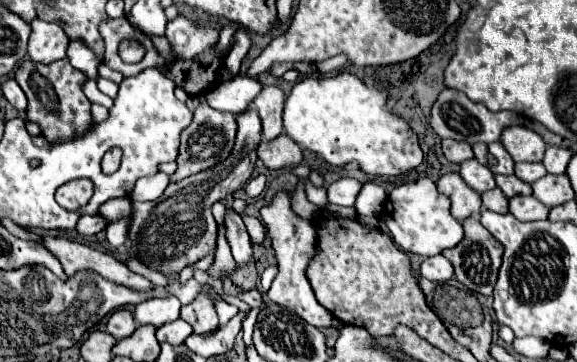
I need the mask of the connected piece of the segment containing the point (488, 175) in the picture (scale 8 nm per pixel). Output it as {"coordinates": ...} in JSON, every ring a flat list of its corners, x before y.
{"coordinates":[[475,158,473,160,465,160,465,164,461,164,461,178,475,190,475,192,485,192,495,188,495,180,493,180,493,172,479,164]]}

